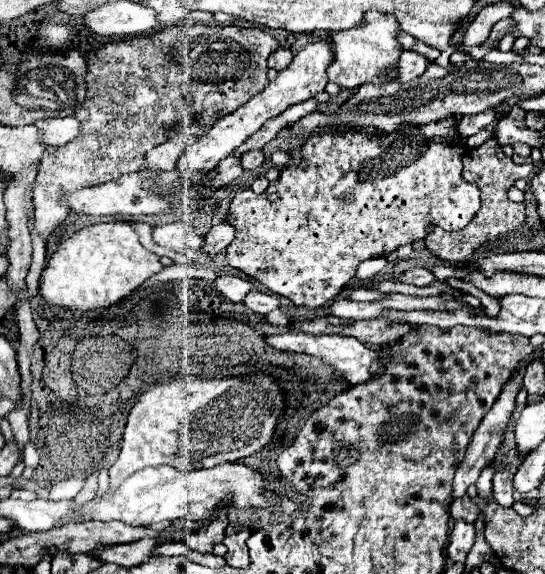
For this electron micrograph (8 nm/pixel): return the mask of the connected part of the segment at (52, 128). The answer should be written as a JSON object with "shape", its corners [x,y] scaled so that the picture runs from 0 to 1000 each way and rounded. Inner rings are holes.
{"shape":[[[132,202],[128,206],[66,209],[66,220],[77,226],[77,244],[95,254],[117,254],[117,251],[132,247],[150,226],[147,209],[139,209]]]}

